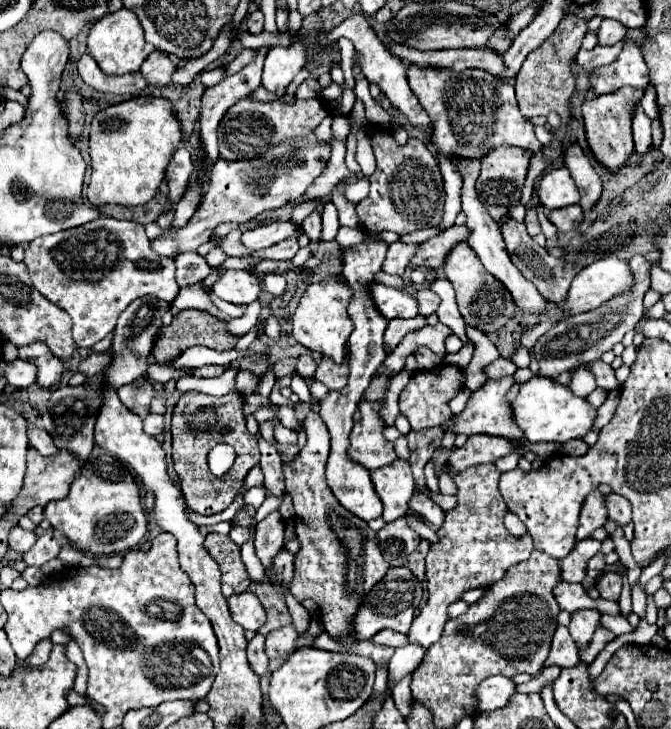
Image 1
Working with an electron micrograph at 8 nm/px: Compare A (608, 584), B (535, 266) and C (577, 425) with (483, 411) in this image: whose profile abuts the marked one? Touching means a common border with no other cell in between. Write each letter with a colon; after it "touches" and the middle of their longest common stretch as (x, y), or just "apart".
A: apart
B: apart
C: touches (515, 422)

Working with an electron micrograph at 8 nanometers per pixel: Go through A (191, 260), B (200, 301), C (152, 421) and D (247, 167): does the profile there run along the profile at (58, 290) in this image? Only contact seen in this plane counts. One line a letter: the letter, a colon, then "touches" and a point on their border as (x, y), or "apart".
A: touches (174, 274)
B: touches (175, 297)
C: apart
D: touches (158, 252)

